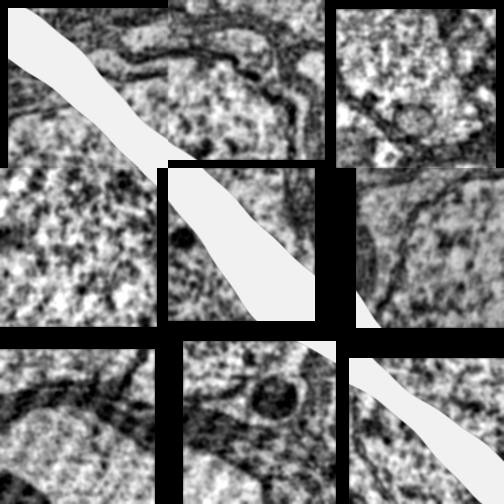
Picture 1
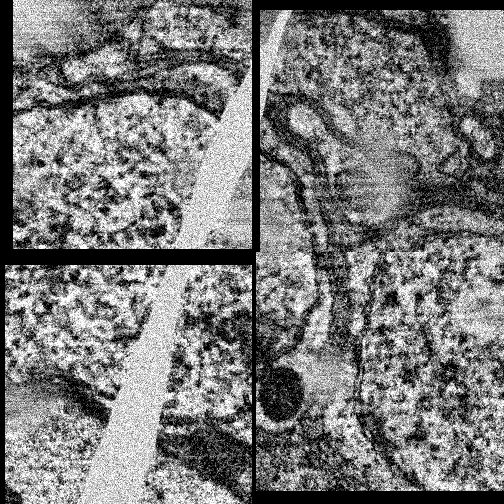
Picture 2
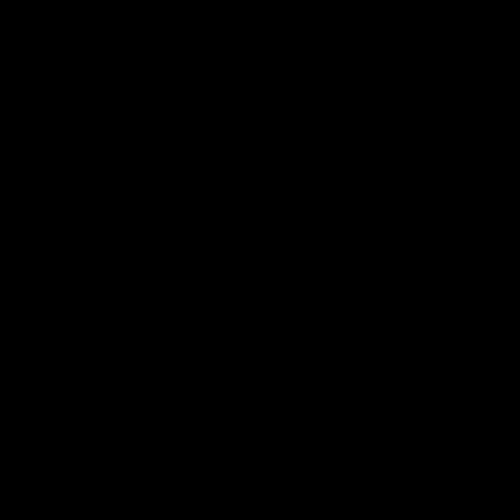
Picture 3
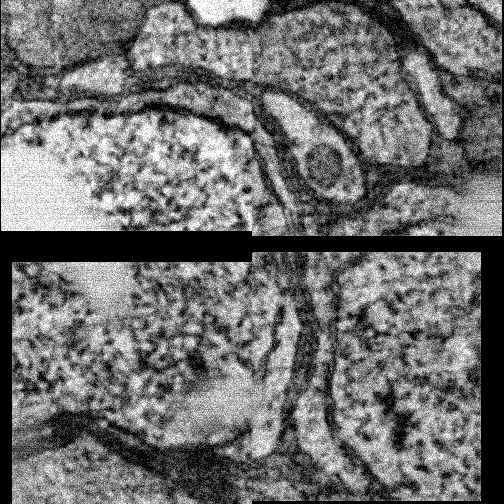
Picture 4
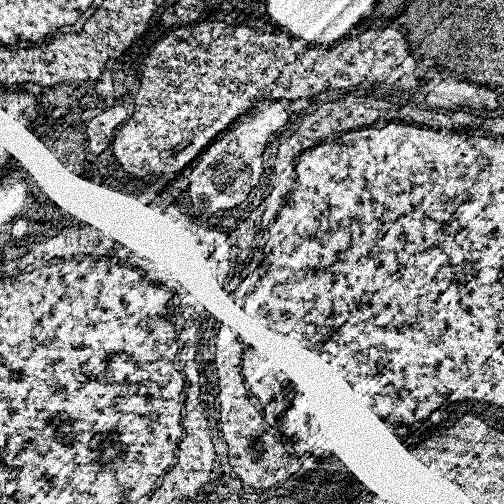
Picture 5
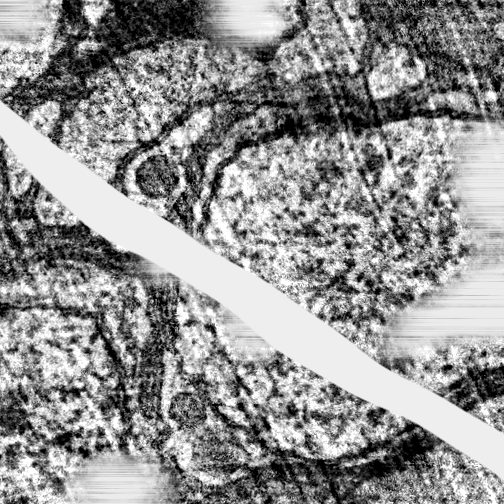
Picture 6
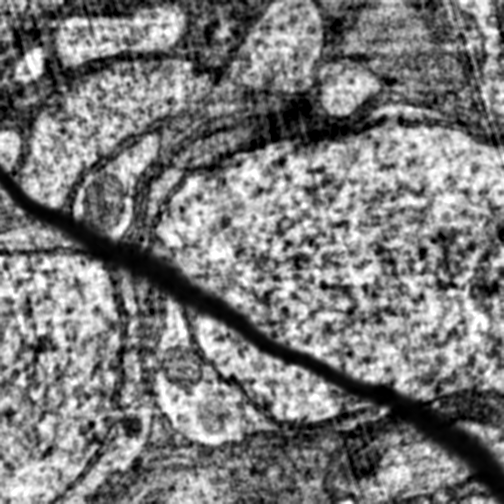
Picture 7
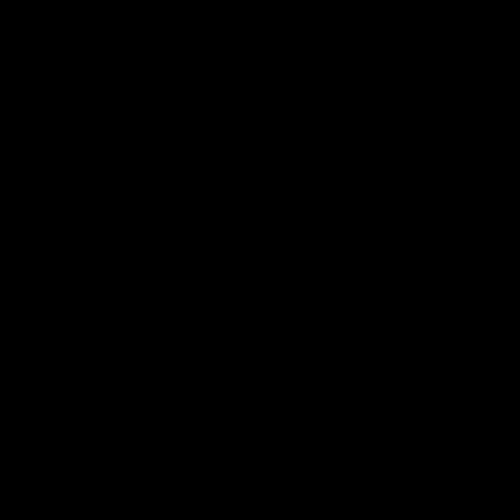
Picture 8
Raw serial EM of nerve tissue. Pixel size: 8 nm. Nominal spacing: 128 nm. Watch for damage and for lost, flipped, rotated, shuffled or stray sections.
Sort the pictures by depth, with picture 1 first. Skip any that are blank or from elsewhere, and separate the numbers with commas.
1, 2, 5, 4, 6, 7

